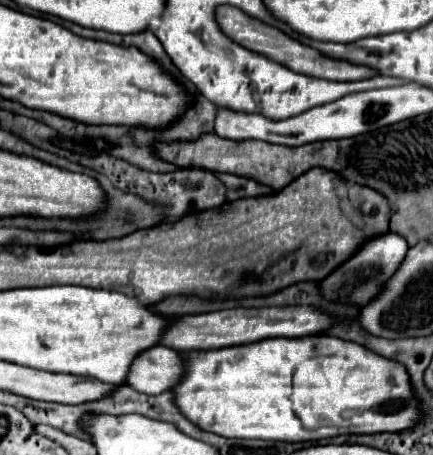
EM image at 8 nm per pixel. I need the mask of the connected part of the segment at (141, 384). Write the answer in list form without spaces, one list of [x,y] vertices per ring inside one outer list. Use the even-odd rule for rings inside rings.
[[[155,346],[145,354],[139,354],[139,358],[135,358],[127,384],[131,384],[135,390],[143,394],[157,396],[161,392],[173,390],[181,382],[183,374],[183,354],[167,346]]]

